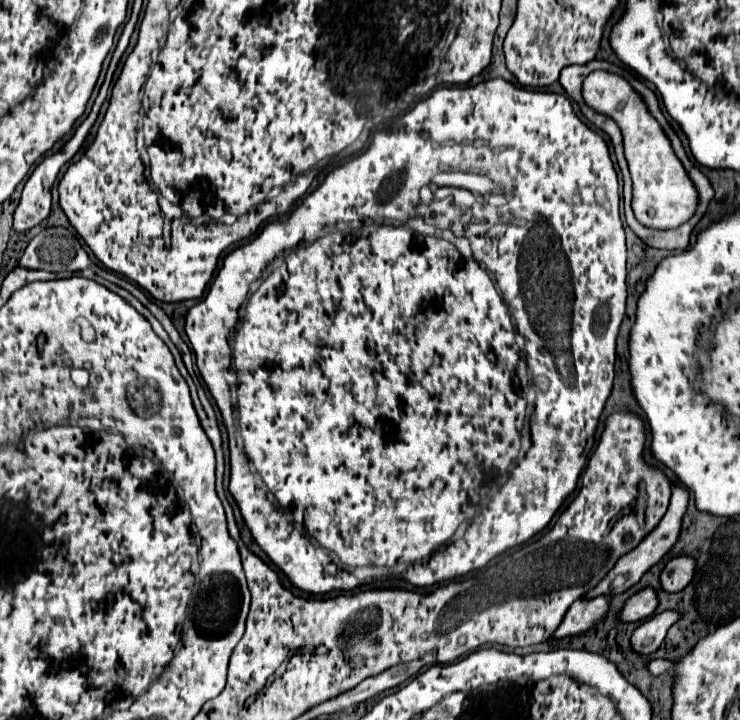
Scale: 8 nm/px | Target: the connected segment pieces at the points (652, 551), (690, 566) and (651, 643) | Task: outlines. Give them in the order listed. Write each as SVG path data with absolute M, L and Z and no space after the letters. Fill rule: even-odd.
M674 486L674 488L672 488L672 498L670 498L668 512L664 514L664 518L660 520L660 524L658 524L632 552L628 552L626 556L622 556L622 560L618 560L618 562L614 564L614 568L612 568L610 574L602 580L602 584L598 584L598 586L594 586L592 590L588 590L582 598L584 598L584 600L592 600L592 598L596 598L596 596L622 594L622 592L626 592L630 586L634 586L634 584L676 544L678 532L680 532L680 522L682 522L682 516L684 516L684 512L686 512L686 506L688 506L688 492L686 492L684 488L680 488L680 486Z
M688 556L672 558L660 574L660 586L666 592L678 592L692 580L692 574L694 574L694 558Z
M662 612L662 614L654 614L648 620L644 620L630 636L630 646L634 652L638 654L652 654L660 648L670 624L674 624L674 620L678 620L676 612Z

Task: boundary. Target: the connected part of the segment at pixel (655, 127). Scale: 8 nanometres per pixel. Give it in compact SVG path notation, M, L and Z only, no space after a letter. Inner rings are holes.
M602 70L586 76L582 96L590 108L610 116L622 130L624 152L634 184L632 210L636 214L636 220L648 228L658 230L678 228L680 224L684 224L694 214L698 204L694 184L690 184L686 170L682 170L680 160L674 156L670 140L662 132L660 124L650 116L650 112L646 112L642 98L630 88L630 84L622 76Z

